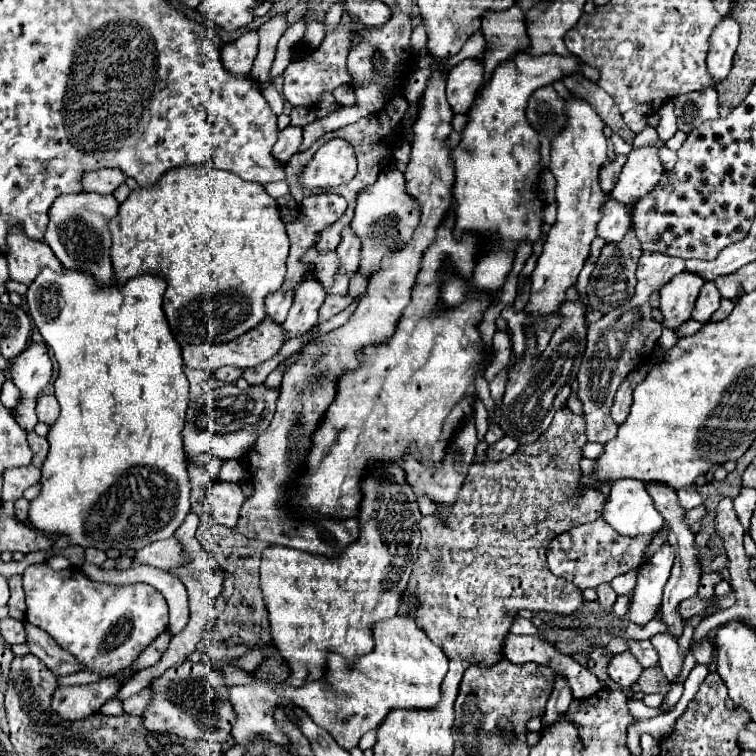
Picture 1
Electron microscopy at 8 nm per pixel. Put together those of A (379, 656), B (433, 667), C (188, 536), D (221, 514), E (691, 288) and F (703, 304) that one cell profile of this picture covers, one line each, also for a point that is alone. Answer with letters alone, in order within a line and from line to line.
A B
C
D
E
F

